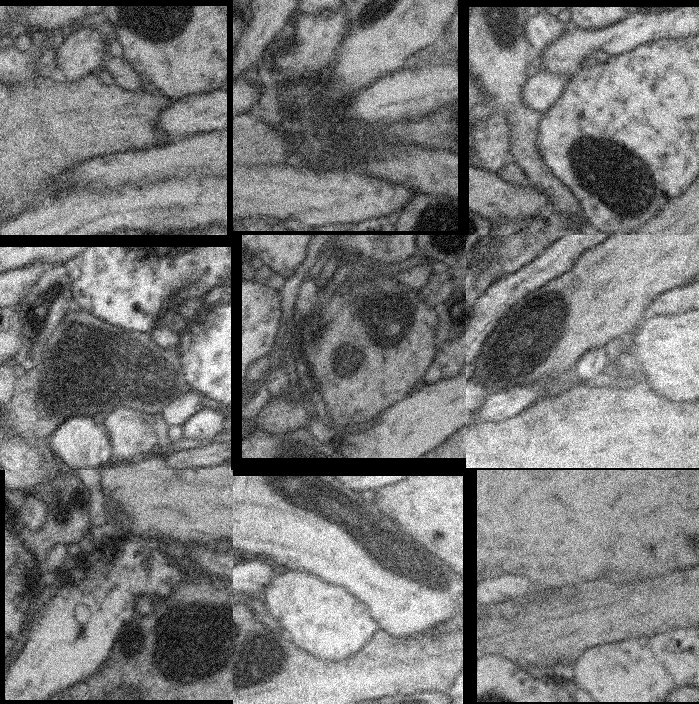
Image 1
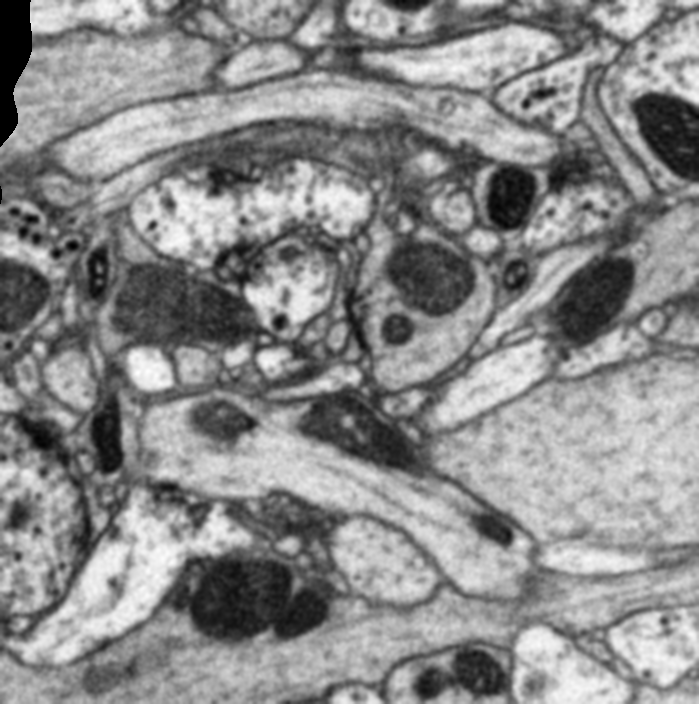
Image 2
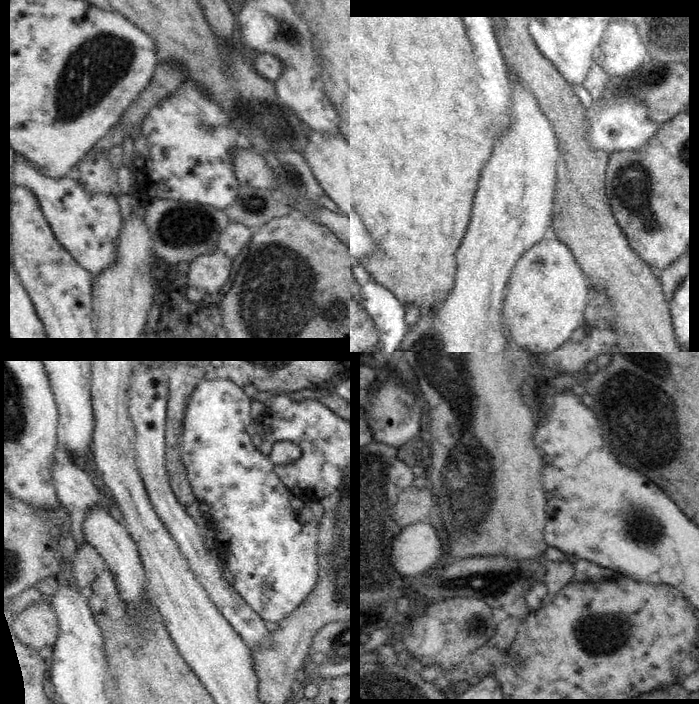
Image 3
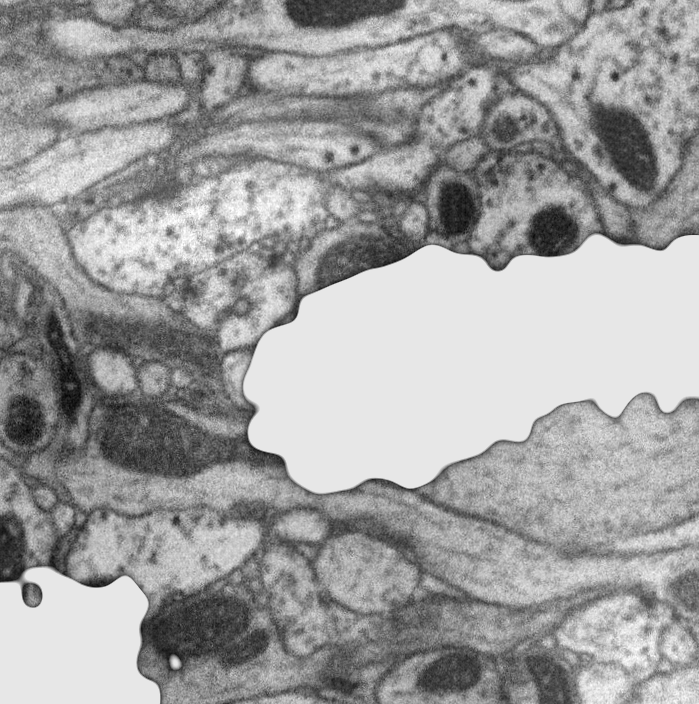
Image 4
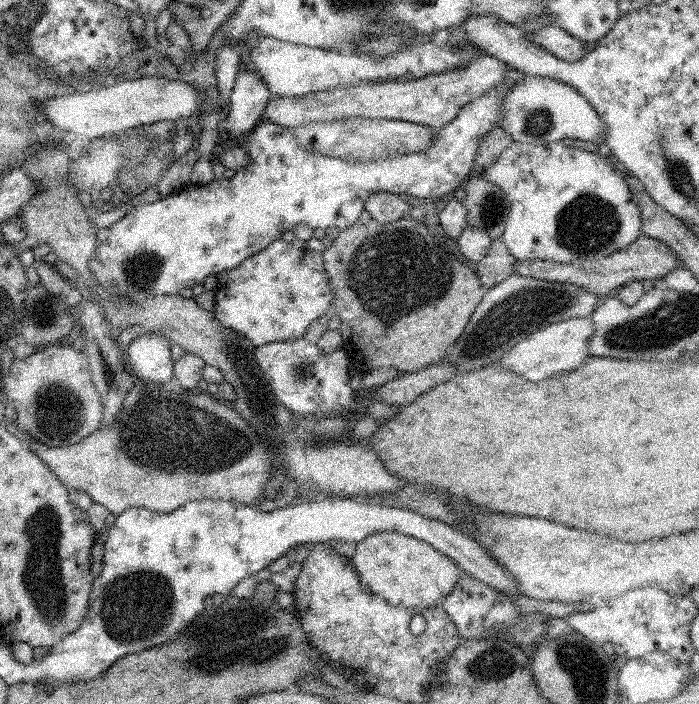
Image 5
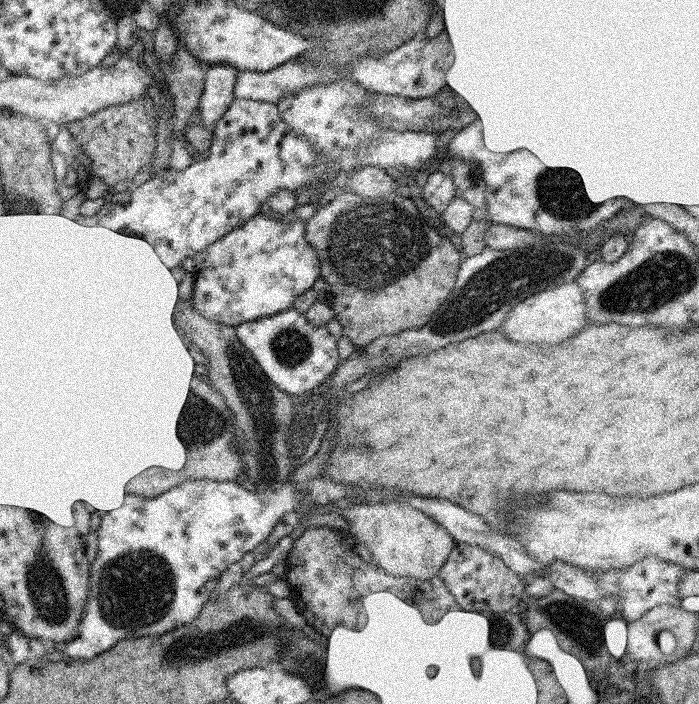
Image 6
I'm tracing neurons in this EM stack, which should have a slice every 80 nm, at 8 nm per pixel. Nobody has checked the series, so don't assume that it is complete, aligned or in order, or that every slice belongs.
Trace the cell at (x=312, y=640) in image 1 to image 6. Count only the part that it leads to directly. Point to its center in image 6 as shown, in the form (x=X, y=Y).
(x=405, y=542)

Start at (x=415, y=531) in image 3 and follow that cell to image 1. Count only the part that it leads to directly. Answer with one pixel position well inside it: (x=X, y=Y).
(x=80, y=443)

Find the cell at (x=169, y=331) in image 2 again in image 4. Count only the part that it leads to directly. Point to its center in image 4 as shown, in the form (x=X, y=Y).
(x=146, y=328)

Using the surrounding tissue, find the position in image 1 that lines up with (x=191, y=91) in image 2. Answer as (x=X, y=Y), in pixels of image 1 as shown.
(x=117, y=148)

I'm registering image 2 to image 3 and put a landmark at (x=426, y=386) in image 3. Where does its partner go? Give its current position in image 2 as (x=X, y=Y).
(x=313, y=400)

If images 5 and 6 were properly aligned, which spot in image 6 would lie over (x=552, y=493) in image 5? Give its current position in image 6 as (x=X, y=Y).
(x=542, y=459)

